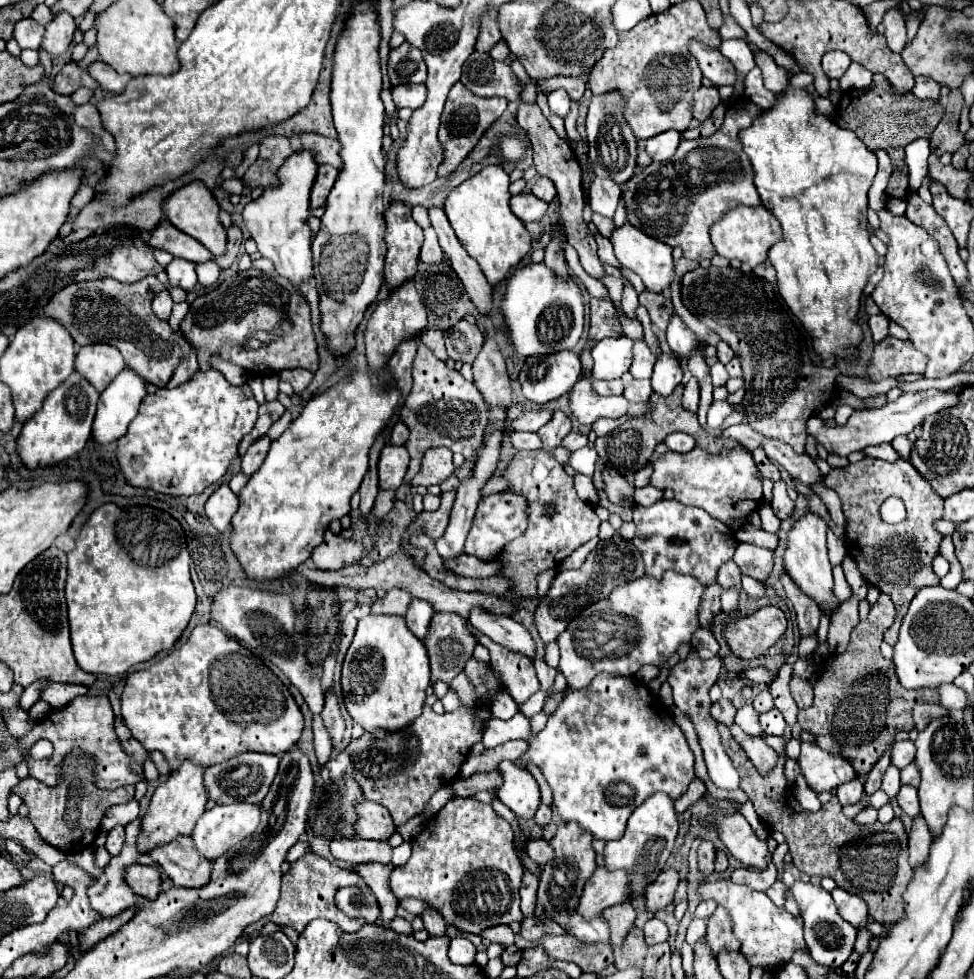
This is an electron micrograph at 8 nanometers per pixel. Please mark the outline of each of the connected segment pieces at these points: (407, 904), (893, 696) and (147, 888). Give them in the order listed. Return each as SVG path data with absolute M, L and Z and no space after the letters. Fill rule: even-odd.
M404 898L399 900L399 905L413 916L417 916L425 909L430 908L427 903L415 898Z
M879 596L871 606L871 612L861 620L853 632L849 646L843 654L827 660L815 682L815 702L807 710L799 710L797 722L803 730L811 732L817 744L831 752L843 756L857 772L857 776L867 776L875 766L879 756L891 746L899 730L913 730L911 710L919 702L937 702L935 688L907 690L899 684L893 660L885 660L879 646L883 642L883 632L893 624L895 608L889 596Z
M133 864L127 868L127 884L141 896L149 896L151 900L155 900L155 896L159 896L159 886L161 886L161 874L155 866L141 866L141 864Z

